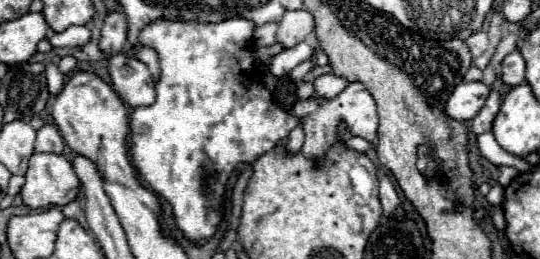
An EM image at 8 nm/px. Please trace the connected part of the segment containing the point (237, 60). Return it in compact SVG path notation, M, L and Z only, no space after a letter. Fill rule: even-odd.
M232 18L232 20L222 20L218 24L200 24L200 22L152 22L150 26L146 26L140 34L140 44L142 46L150 46L158 52L158 62L162 68L162 80L156 84L156 102L148 108L136 108L132 112L130 118L130 148L132 148L132 160L134 166L138 170L138 174L144 178L144 182L158 192L162 198L166 198L172 208L174 208L174 218L176 218L176 226L186 234L188 240L192 242L206 242L218 228L218 222L222 220L222 196L224 196L224 186L226 180L230 178L234 166L242 164L242 162L254 162L254 158L266 154L266 150L272 150L278 142L282 142L292 128L298 126L298 120L294 116L290 116L288 112L284 112L282 108L278 108L272 98L270 92L252 82L252 72L254 72L254 60L250 54L250 46L252 46L252 32L254 32L254 24L246 18Z

